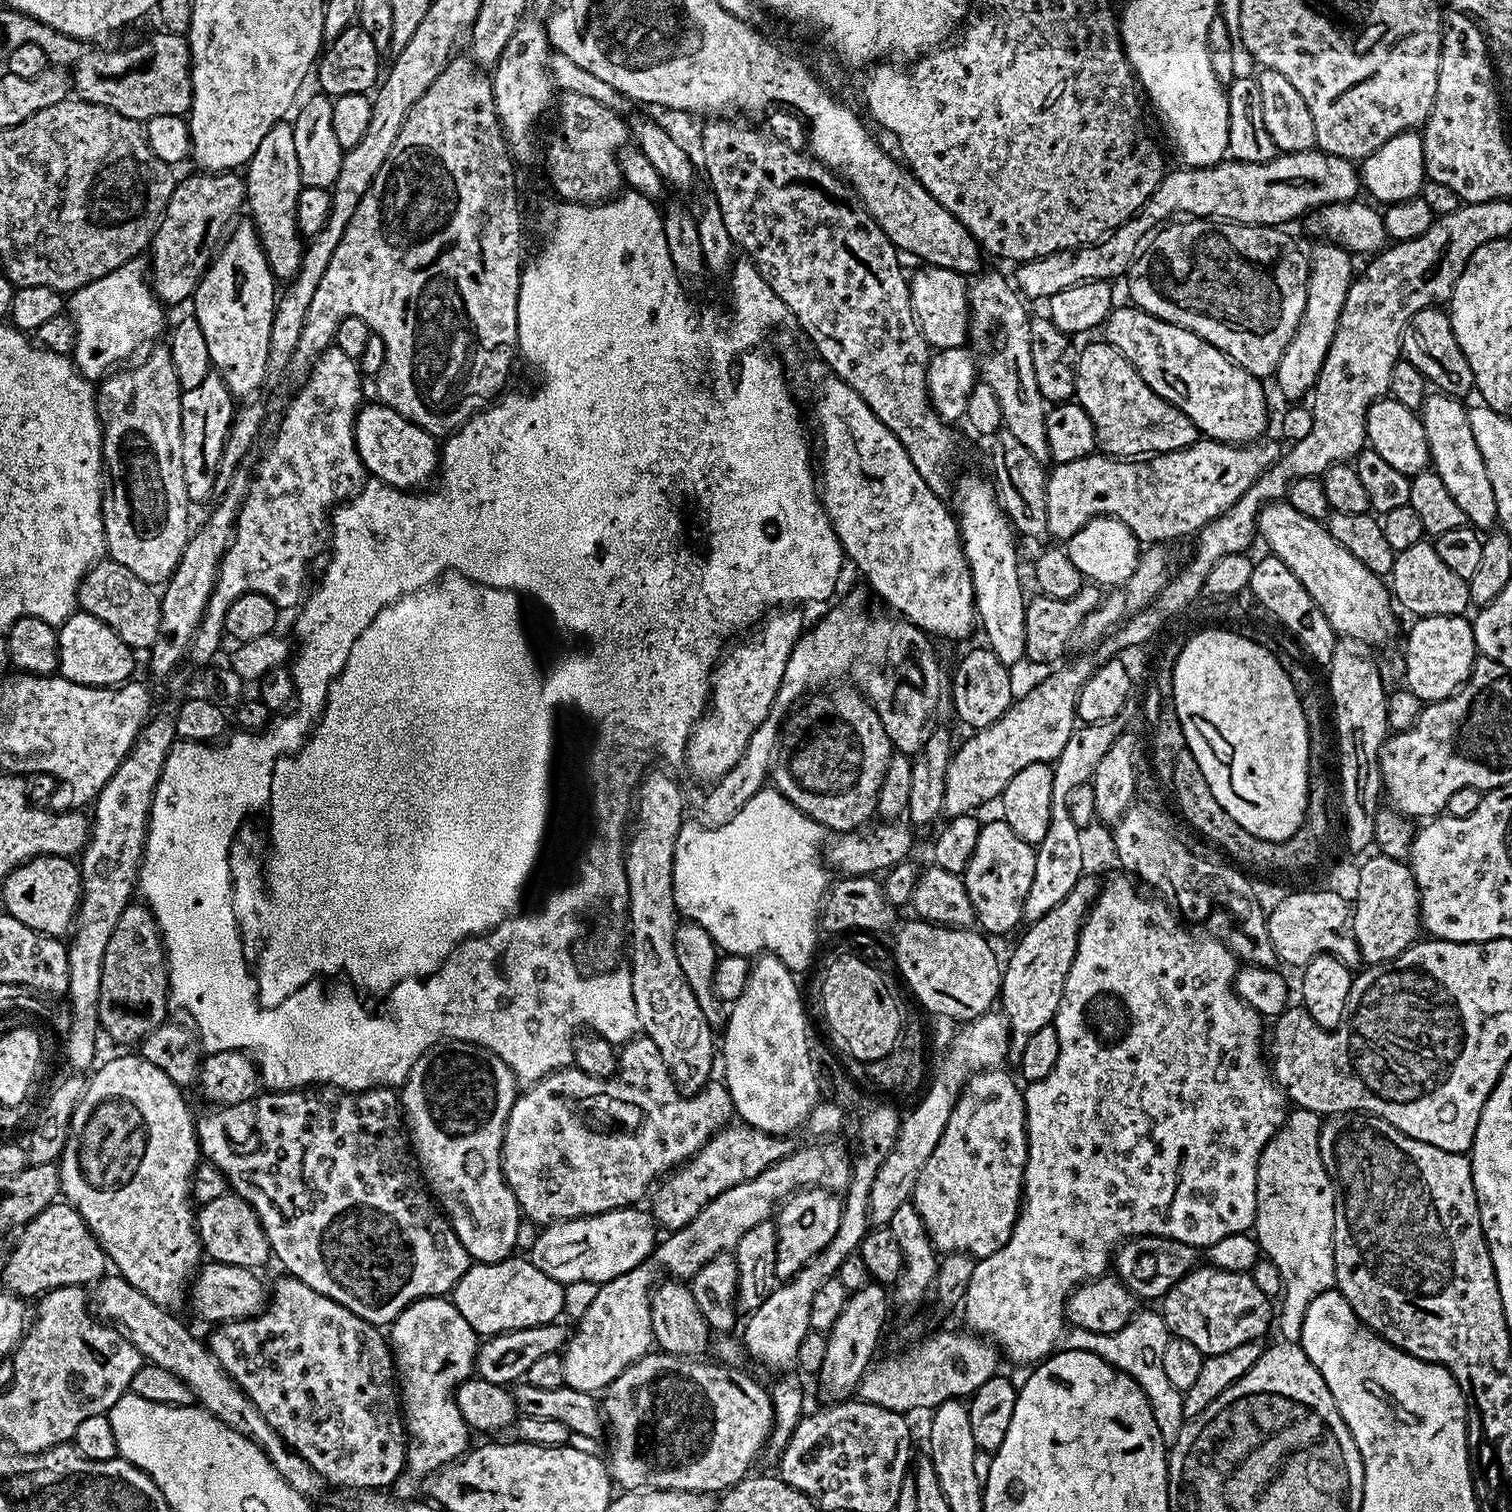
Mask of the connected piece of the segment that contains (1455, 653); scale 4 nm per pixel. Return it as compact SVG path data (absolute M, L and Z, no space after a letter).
M1422 616L1415 623L1416 625L1408 632L1408 638L1406 637L1406 676L1409 678L1407 691L1413 692L1422 702L1445 700L1468 683L1472 665L1478 659L1476 639L1472 633L1472 620L1464 616Z

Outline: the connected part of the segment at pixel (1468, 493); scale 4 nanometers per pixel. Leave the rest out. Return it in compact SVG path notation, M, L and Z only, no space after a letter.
M1437 391L1424 400L1422 419L1432 455L1430 464L1438 478L1442 478L1446 490L1450 490L1454 502L1458 502L1465 521L1477 530L1492 530L1498 524L1498 502L1494 502L1494 486L1490 486L1490 474L1486 474L1482 450L1478 450L1478 442L1474 442L1468 408L1460 404L1463 403L1457 397L1445 396Z

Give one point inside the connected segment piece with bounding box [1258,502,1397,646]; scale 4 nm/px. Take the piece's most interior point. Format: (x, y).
(1357, 603)

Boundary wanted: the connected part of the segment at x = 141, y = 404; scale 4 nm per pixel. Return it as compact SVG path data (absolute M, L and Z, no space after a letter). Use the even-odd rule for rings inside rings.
M167 347L156 348L141 364L136 364L133 368L125 367L123 370L113 371L111 374L99 381L95 389L96 415L99 416L102 425L102 468L106 473L106 484L112 489L107 489L106 495L102 500L104 510L104 546L107 555L114 562L122 563L131 573L142 578L142 582L151 586L160 586L169 580L178 566L178 562L184 553L184 547L188 544L190 527L188 528L188 507L190 501L186 494L186 482L182 474L182 434L180 430L180 394L181 387L178 382L178 374L174 370L172 355Z

